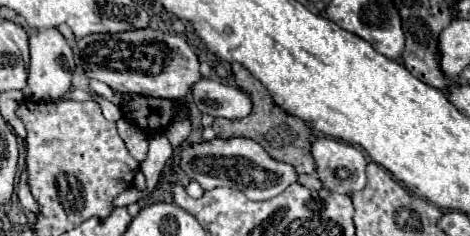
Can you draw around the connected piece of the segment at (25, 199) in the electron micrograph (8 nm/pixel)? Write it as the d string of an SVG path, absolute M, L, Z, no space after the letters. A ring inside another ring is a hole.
M26 171L22 173L22 177L20 177L20 189L18 189L18 197L20 197L20 203L26 207L26 209L30 209L30 211L38 211L38 203L34 203L34 197L30 195L30 191L28 191L28 183L26 183Z

